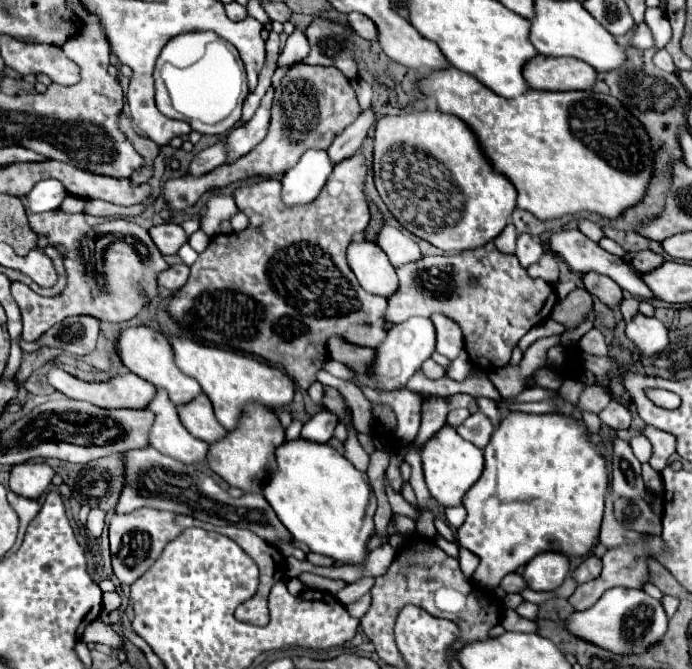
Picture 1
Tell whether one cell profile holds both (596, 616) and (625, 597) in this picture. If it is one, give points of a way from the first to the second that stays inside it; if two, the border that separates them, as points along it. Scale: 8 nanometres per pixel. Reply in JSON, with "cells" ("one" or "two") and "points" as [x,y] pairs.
{"cells":"one","points":[[611,613]]}

